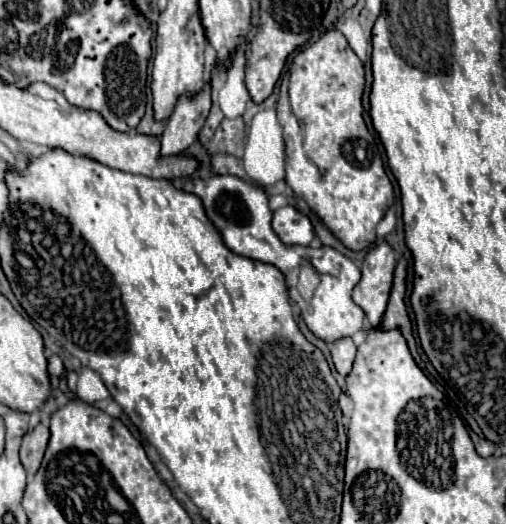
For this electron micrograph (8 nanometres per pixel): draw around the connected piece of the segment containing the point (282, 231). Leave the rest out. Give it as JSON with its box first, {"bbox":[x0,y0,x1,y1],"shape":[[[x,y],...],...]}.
{"bbox":[272,205,314,245],"shape":[[[290,205],[274,211],[272,229],[286,245],[308,245],[314,239],[310,219]]]}

